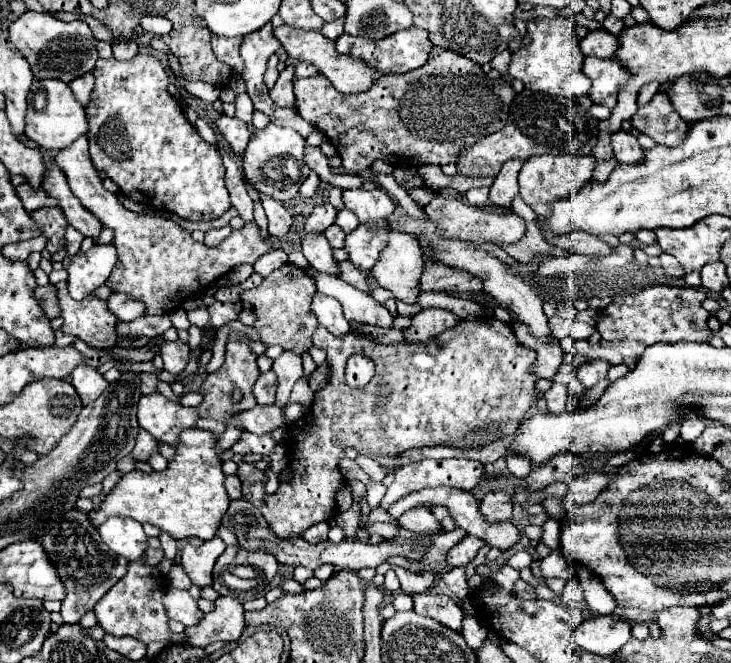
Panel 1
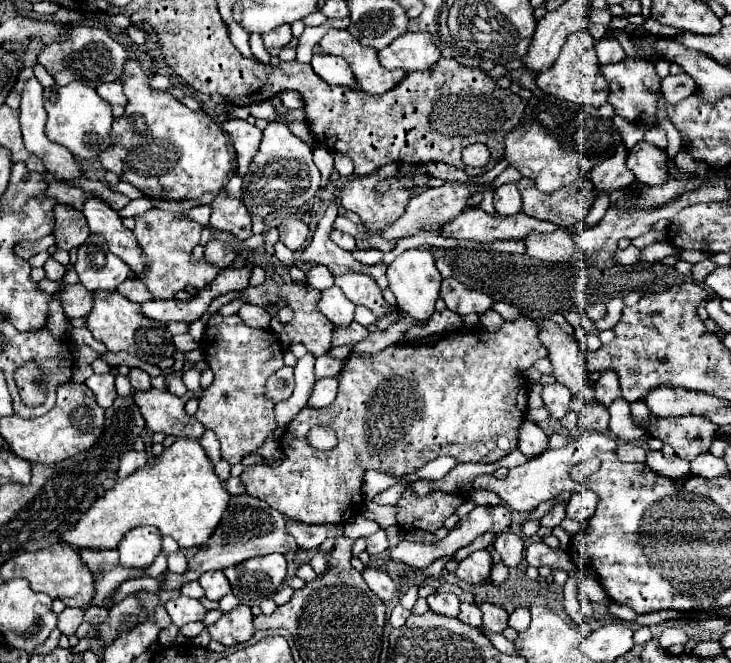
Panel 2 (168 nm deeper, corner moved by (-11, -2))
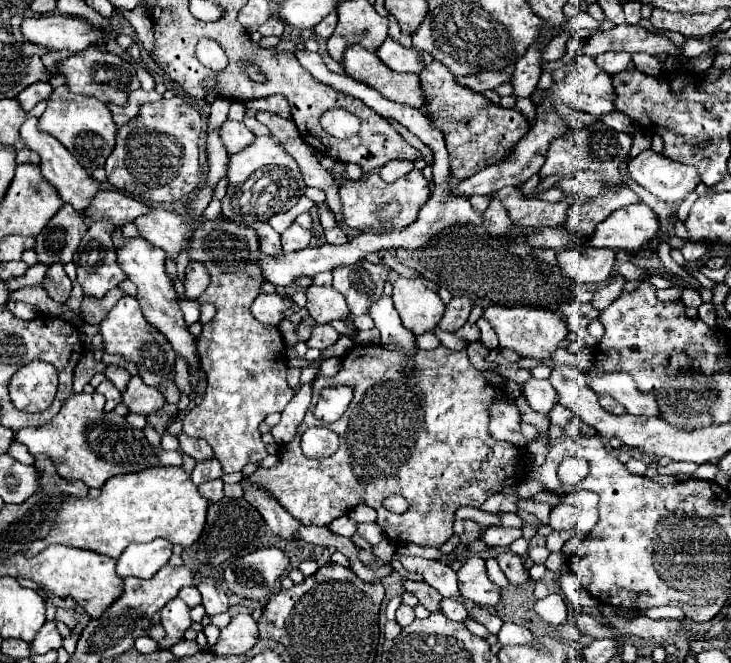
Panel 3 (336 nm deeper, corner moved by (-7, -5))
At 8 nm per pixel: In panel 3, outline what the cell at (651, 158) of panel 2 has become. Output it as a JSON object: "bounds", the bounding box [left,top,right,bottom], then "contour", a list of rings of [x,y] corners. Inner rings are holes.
{"bounds":[627,150,699,202],"contour":[[[643,150],[631,158],[627,170],[639,186],[665,202],[683,200],[699,184],[695,168],[675,164],[675,160],[667,160],[667,156],[653,150]]]}

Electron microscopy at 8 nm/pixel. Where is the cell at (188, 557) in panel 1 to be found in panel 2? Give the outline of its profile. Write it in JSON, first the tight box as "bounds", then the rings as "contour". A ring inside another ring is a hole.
{"bounds":[199,571,231,601],"contour":[[[207,571],[207,573],[203,573],[199,577],[199,585],[205,589],[207,599],[211,599],[211,601],[219,601],[227,593],[231,593],[231,585],[229,585],[227,577],[223,575],[223,571]]]}

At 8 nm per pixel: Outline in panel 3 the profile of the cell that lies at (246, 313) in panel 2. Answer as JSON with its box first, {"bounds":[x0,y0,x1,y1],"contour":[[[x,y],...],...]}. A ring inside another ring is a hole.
{"bounds":[251,294,293,326],"contour":[[[259,294],[251,306],[251,314],[255,320],[267,324],[267,326],[277,326],[283,320],[283,310],[291,308],[293,304],[283,298],[281,294]]]}

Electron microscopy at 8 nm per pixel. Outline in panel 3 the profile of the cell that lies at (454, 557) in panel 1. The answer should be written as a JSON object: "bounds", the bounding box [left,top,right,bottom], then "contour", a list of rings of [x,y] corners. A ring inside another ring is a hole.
{"bounds":[457,556,501,606],"contour":[[[471,556],[465,560],[461,570],[457,572],[459,590],[465,598],[473,600],[479,606],[493,606],[501,598],[499,586],[495,586],[485,572],[485,560],[479,556]]]}

